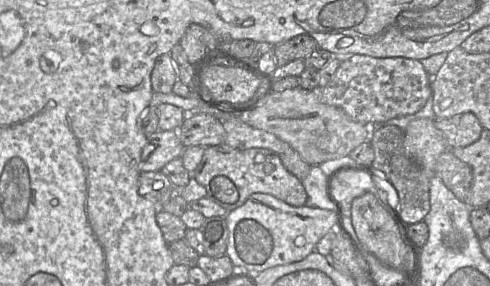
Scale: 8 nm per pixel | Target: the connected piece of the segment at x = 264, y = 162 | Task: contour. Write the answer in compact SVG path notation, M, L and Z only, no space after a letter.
M225 143L205 147L202 159L196 169L191 172L191 176L205 188L206 197L226 211L232 211L240 207L254 193L270 194L295 207L305 206L308 199L302 181L284 167L276 153L265 148L236 149Z

